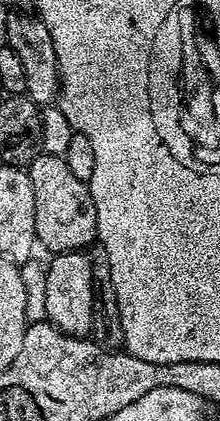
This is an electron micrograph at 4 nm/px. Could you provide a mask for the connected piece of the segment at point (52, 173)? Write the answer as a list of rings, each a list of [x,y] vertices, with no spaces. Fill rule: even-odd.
[[[41,152],[26,167],[29,180],[33,180],[33,212],[35,237],[38,245],[48,250],[48,255],[74,254],[96,245],[97,208],[93,204],[91,187],[77,180],[63,157]]]

